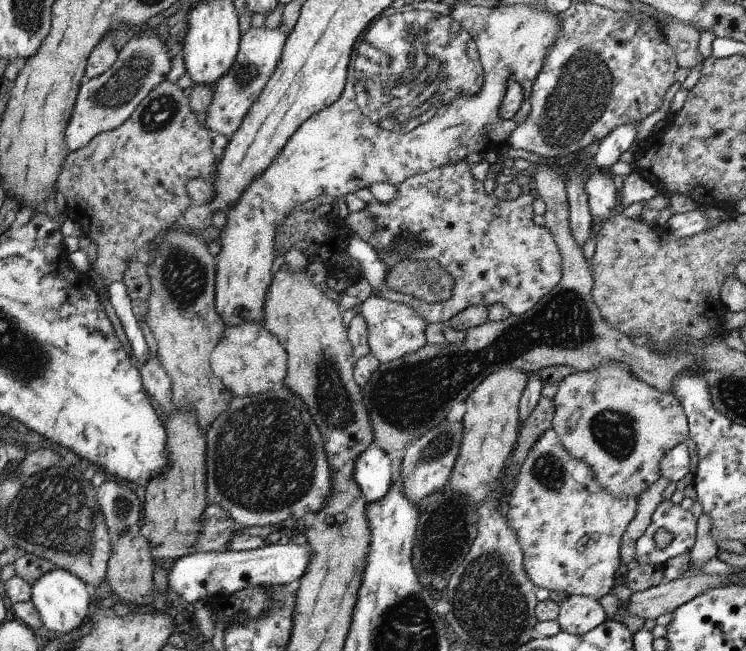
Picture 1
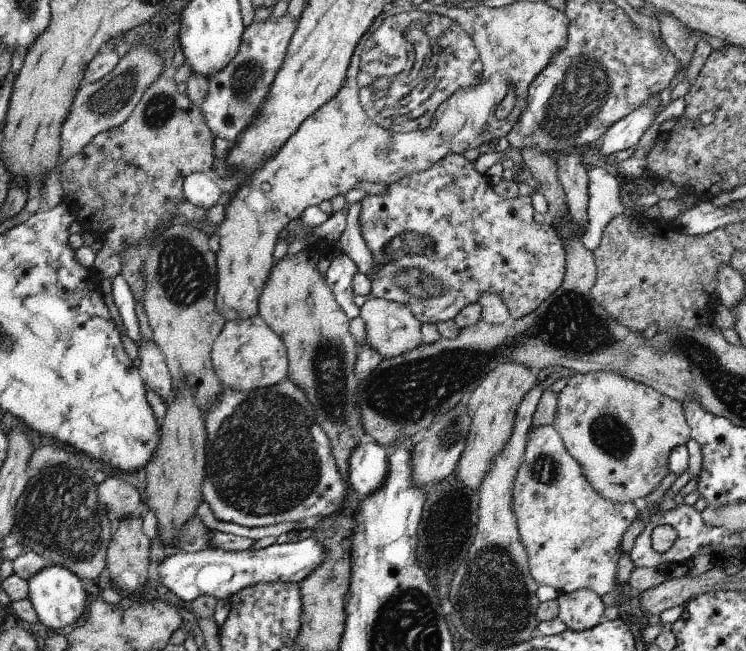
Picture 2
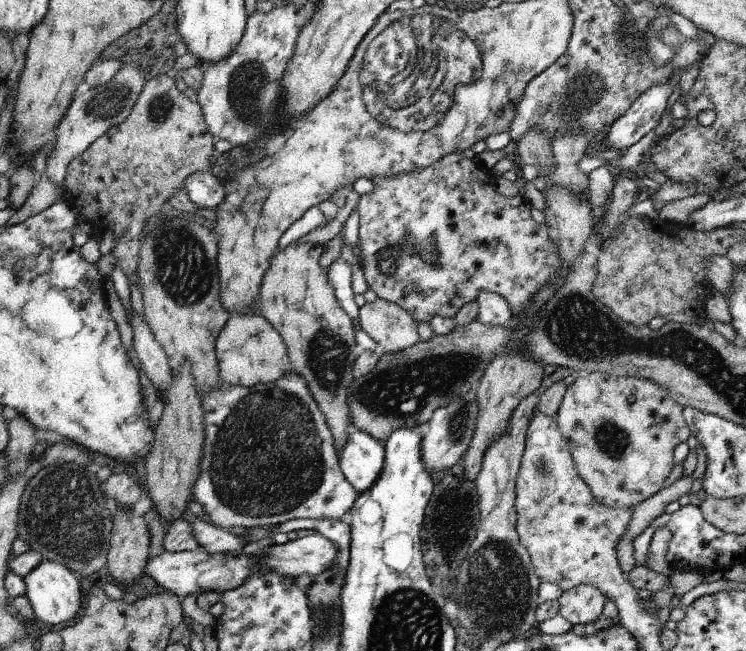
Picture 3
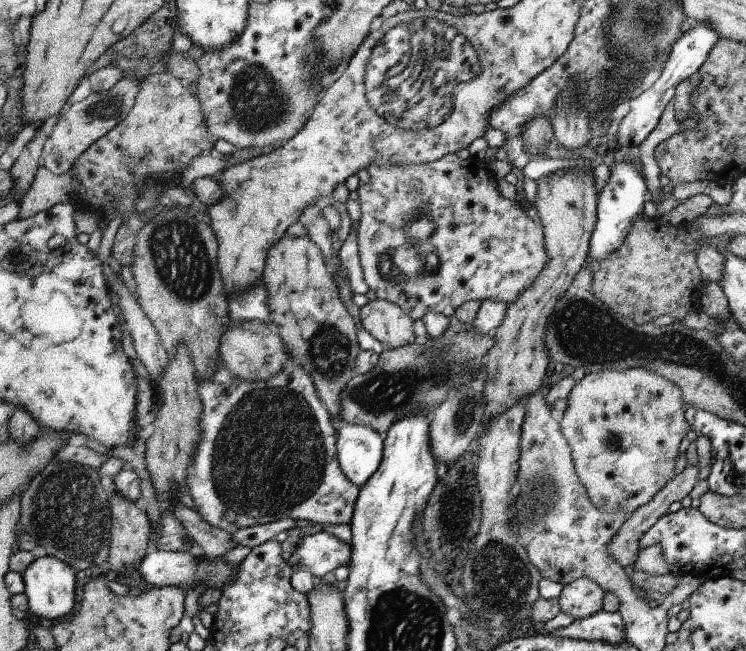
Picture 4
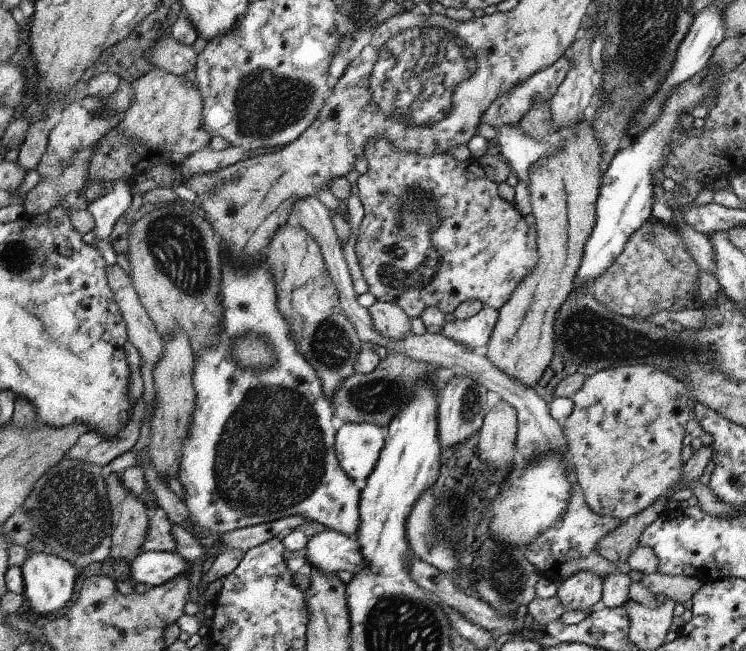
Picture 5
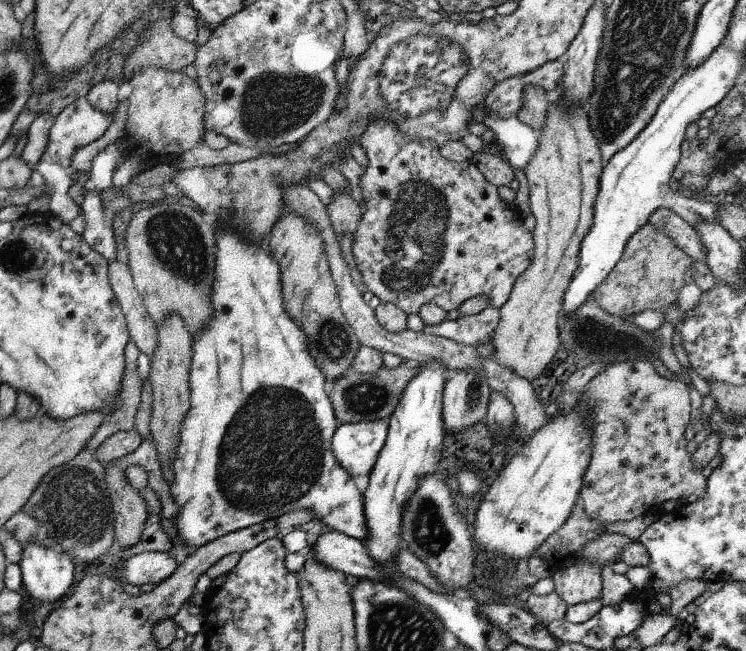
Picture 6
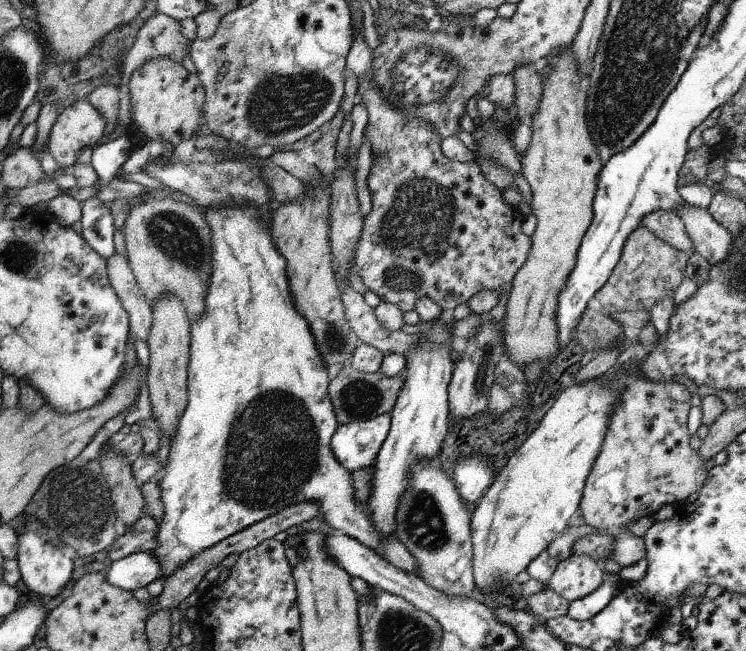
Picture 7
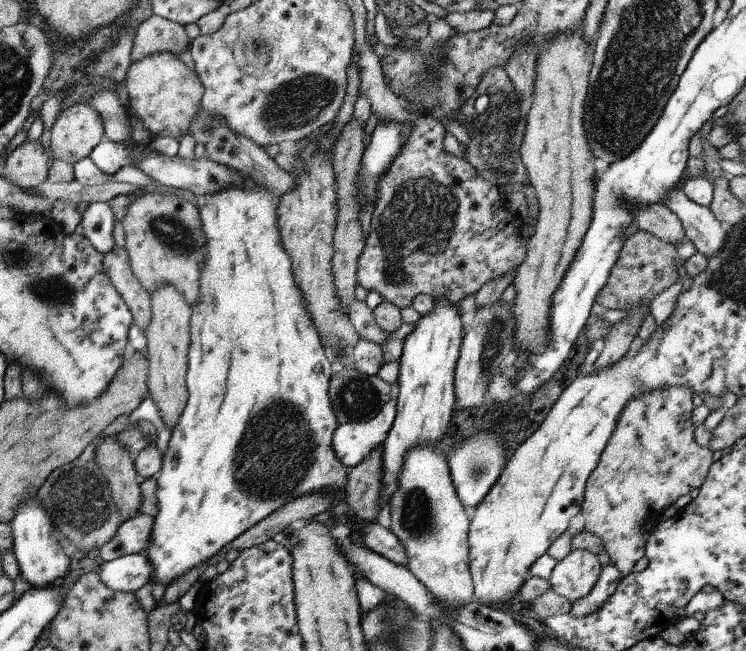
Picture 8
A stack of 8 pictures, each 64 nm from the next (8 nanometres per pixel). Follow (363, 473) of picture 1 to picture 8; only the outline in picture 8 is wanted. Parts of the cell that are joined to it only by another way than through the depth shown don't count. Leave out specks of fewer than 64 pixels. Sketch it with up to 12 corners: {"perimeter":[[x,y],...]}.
{"perimeter":[[394,397],[366,423],[345,423],[332,445],[340,463],[361,464],[384,443],[397,414]]}

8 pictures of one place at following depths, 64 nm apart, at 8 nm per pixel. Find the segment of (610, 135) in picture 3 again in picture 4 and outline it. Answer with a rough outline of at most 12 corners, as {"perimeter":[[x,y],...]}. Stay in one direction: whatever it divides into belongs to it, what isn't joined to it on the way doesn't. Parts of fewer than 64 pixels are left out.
{"perimeter":[[697,22],[670,48],[660,78],[630,100],[611,134],[636,149],[678,84],[698,74],[718,32]]}

